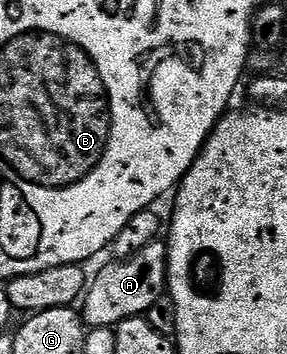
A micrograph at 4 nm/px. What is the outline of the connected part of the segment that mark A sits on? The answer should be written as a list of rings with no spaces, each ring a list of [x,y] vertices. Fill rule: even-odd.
[[[157,239],[142,251],[138,251],[136,257],[130,257],[126,261],[113,260],[112,265],[108,265],[101,271],[97,277],[91,278],[86,292],[82,298],[82,316],[85,326],[97,329],[98,327],[113,328],[126,320],[127,317],[143,317],[158,303],[160,297],[165,296],[166,286],[168,284],[168,247],[163,240]]]

